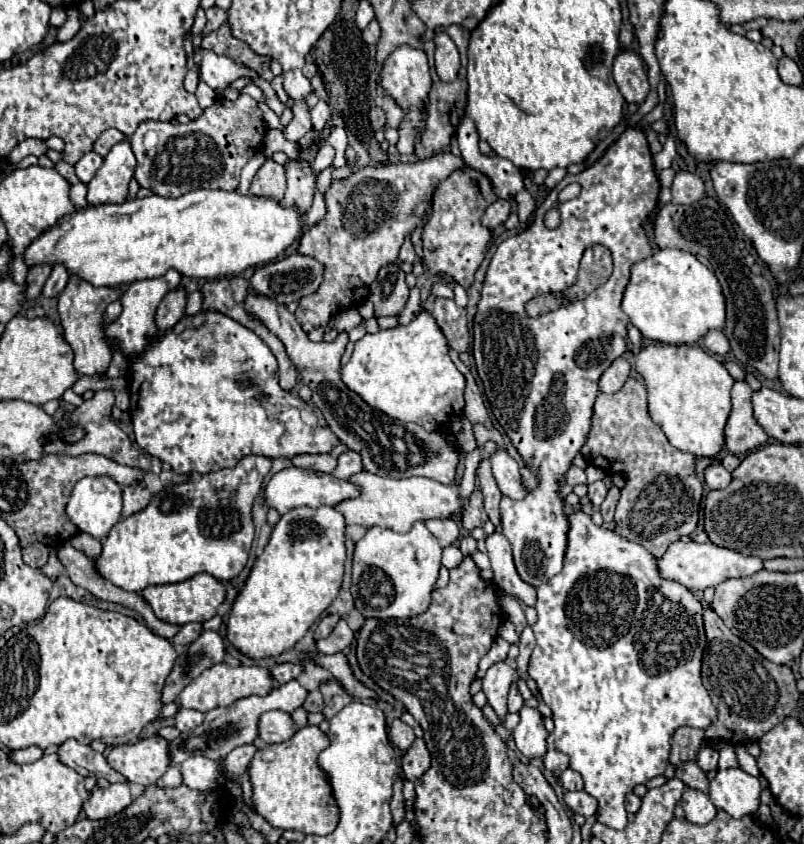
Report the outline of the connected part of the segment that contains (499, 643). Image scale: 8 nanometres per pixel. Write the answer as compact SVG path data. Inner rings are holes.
M499 636L499 638L493 642L491 650L481 658L481 662L479 662L479 670L477 670L477 676L475 676L475 678L477 678L477 680L481 680L481 678L485 676L485 672L489 670L489 666L491 666L491 664L505 660L505 658L507 658L509 648L511 648L511 644L509 644L509 642L505 642L505 640Z

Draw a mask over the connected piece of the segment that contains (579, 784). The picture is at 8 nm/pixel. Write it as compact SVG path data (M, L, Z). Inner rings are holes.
M567 768L563 774L561 774L561 784L565 790L583 790L583 778L581 774L575 774L575 770Z

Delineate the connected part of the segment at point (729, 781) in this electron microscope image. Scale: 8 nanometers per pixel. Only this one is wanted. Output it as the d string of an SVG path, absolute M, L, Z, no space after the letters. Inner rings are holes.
M741 768L719 770L711 780L709 798L715 808L725 810L733 818L743 818L755 814L759 808L761 784L755 776Z

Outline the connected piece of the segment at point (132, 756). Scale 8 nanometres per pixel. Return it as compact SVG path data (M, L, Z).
M151 736L135 744L115 746L106 756L111 768L127 776L129 782L143 786L155 784L169 768L169 742L161 736Z

